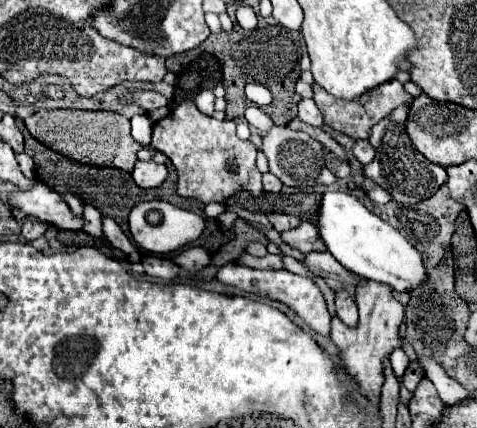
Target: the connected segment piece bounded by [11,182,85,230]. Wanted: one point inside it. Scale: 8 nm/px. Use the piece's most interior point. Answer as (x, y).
(42, 202)

